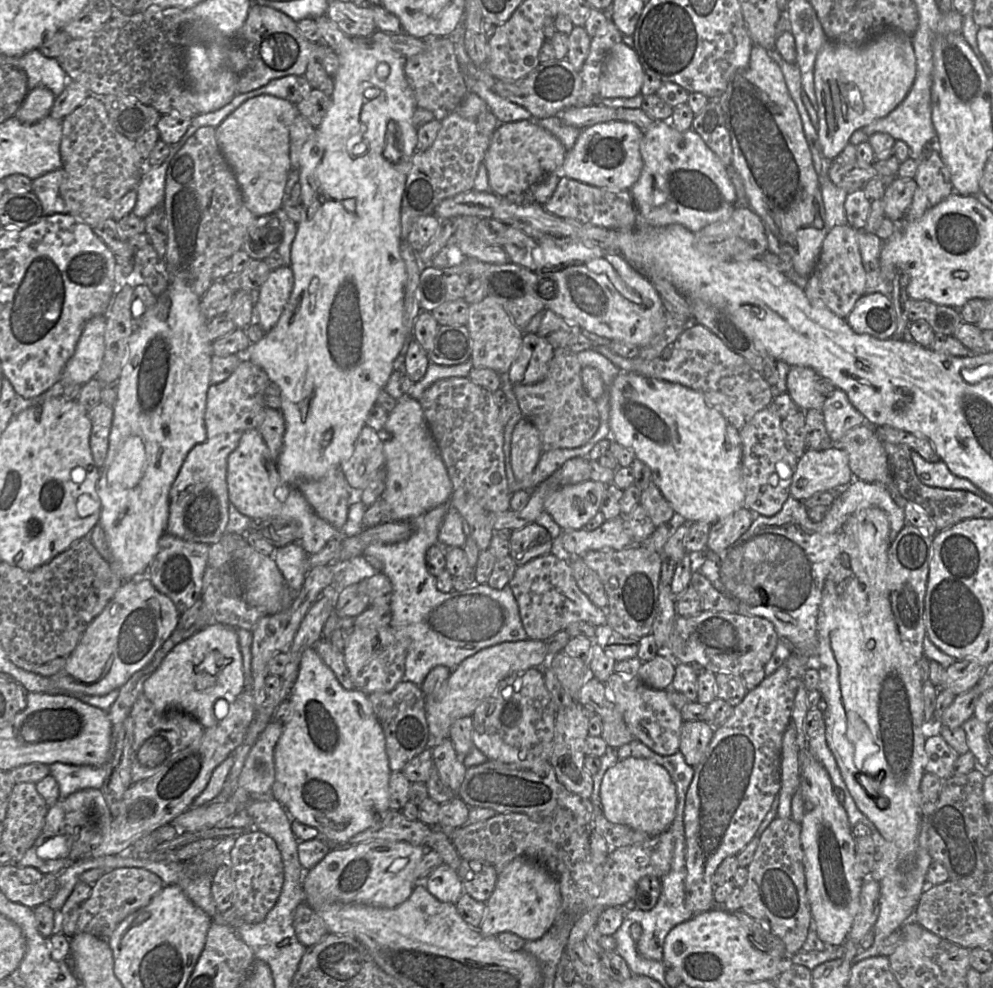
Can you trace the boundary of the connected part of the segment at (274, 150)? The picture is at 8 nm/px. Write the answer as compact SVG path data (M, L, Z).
M263 94L243 102L215 128L219 149L235 176L245 206L256 217L273 214L282 207L285 184L292 168L289 158L289 131L297 114L296 105L288 99Z

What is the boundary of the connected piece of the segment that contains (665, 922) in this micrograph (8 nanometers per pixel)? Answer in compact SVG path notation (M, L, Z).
M676 813L675 818L670 826L674 837L674 853L672 864L669 872L661 880L662 891L656 906L650 911L643 911L639 908L625 910L625 915L621 926L612 935L615 940L621 939L621 942L628 942L630 926L633 923L639 923L642 926L642 935L636 942L637 951L645 958L657 961L663 960L663 945L668 933L678 924L691 919L694 914L686 908L685 904L685 877L686 877L686 860L685 860L685 833L684 833L684 815Z

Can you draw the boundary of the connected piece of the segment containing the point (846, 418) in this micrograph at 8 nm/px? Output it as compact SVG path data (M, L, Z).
M836 389L826 397L821 412L834 445L848 430L866 422L865 417L851 404L847 394L841 389Z

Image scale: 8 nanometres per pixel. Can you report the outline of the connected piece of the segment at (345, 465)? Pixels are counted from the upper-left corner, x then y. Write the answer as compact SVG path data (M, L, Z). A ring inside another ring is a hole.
M364 426L355 442L351 457L341 463L340 469L349 486L359 492L369 483L373 475L384 467L382 436L368 426Z

